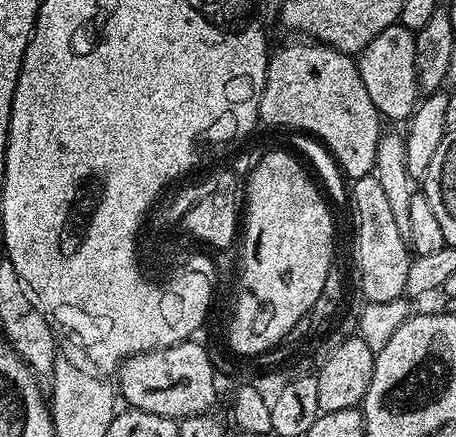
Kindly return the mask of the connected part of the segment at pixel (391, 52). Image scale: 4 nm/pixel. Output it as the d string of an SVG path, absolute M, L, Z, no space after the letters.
M401 24L390 25L381 31L358 54L357 64L361 83L365 83L365 91L369 91L369 99L373 99L373 107L379 112L380 118L391 121L406 122L411 114L415 112L415 106L421 100L419 91L419 80L417 79L417 63L415 62L415 35L410 33L406 27Z

